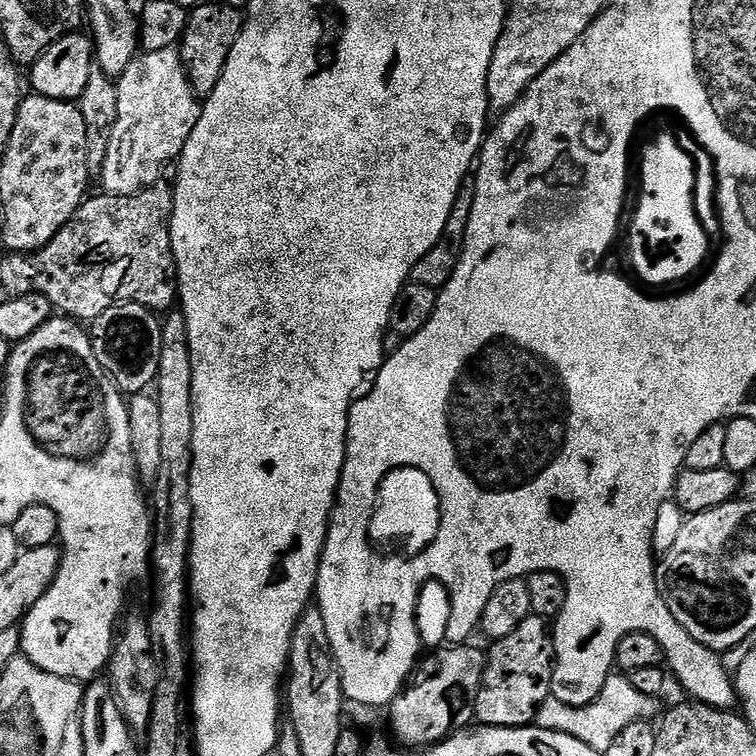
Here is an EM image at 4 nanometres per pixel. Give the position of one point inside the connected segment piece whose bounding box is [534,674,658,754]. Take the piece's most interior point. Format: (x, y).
(598, 723)

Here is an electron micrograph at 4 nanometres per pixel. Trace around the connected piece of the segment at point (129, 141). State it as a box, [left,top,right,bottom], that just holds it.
[98,48,202,196]

